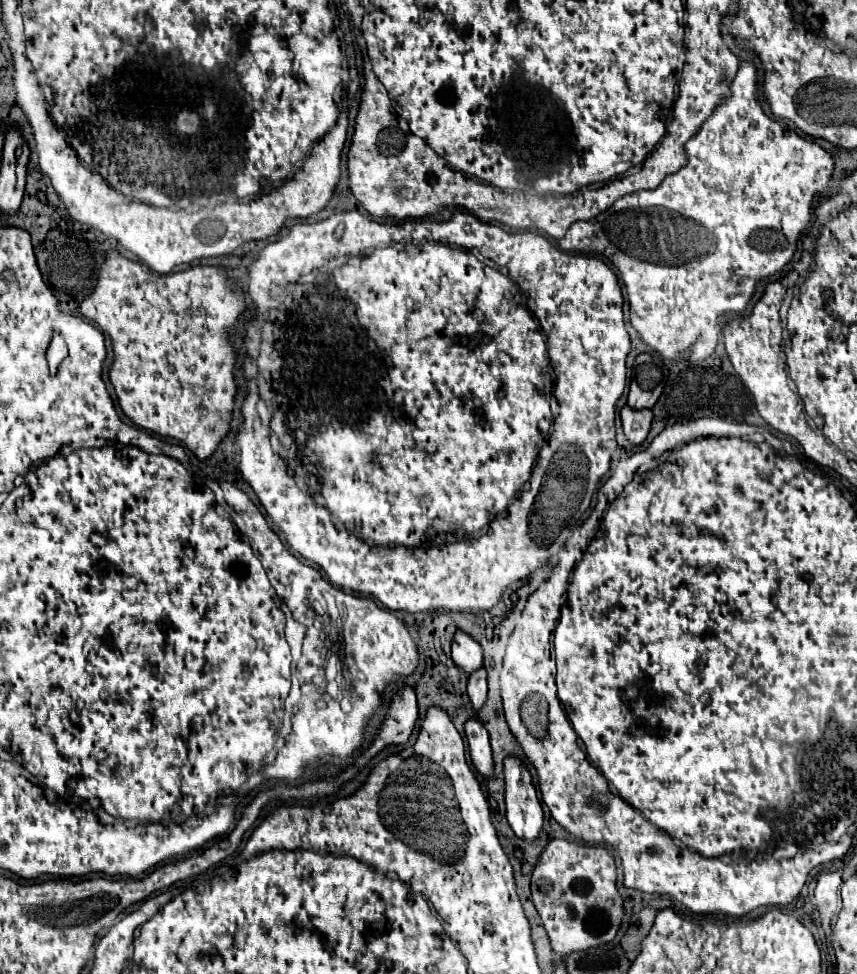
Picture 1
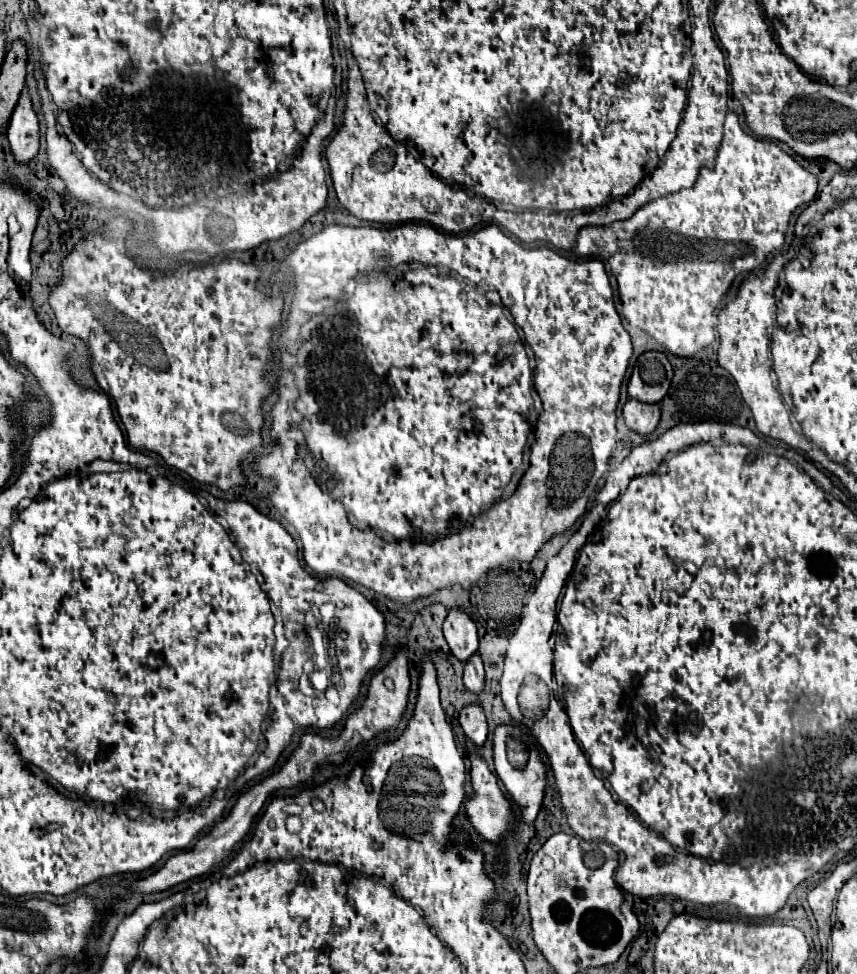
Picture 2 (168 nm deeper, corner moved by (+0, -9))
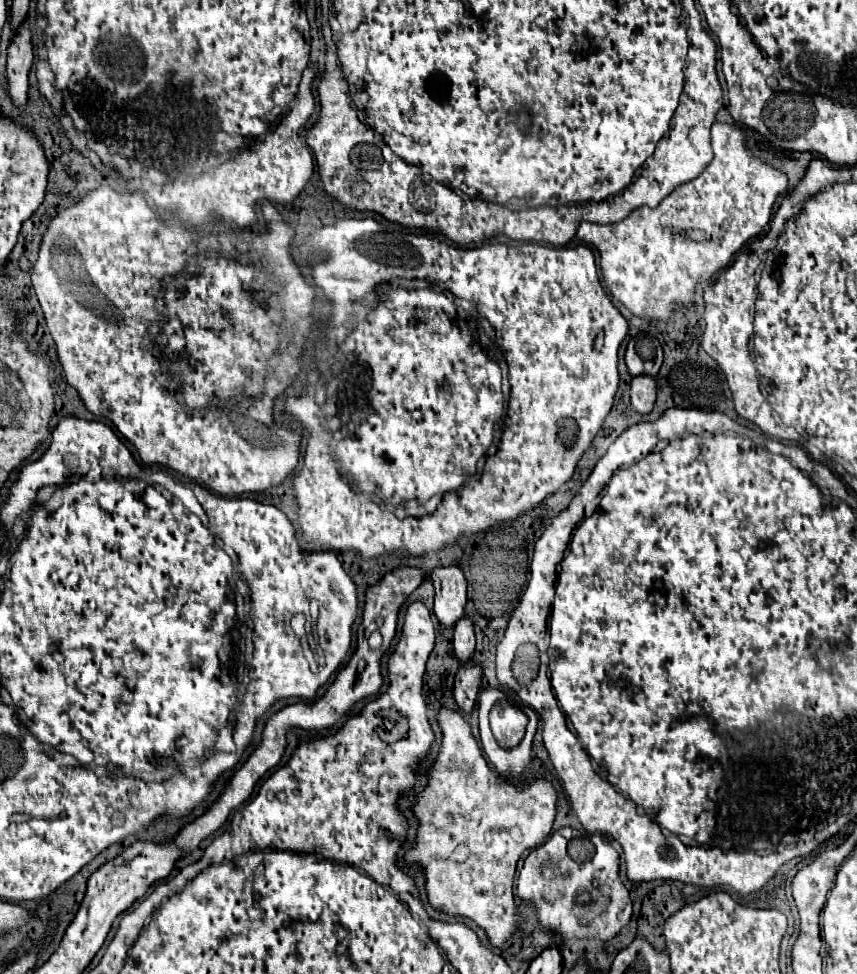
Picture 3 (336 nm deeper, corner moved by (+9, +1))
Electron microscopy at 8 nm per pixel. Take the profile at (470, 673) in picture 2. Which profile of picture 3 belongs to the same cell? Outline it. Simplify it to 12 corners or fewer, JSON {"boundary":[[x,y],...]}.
{"boundary":[[463,616],[453,628],[453,648],[461,662],[475,652],[473,622]]}

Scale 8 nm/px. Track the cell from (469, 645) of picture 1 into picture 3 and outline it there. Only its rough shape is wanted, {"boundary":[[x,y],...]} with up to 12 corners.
{"boundary":[[459,566],[431,572],[435,616],[453,628],[465,614],[467,580]]}

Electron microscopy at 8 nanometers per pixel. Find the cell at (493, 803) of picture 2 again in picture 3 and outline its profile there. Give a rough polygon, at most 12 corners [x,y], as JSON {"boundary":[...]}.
{"boundary":[[441,708],[407,866],[429,904],[501,948],[519,928],[519,856],[557,798],[485,760]]}

